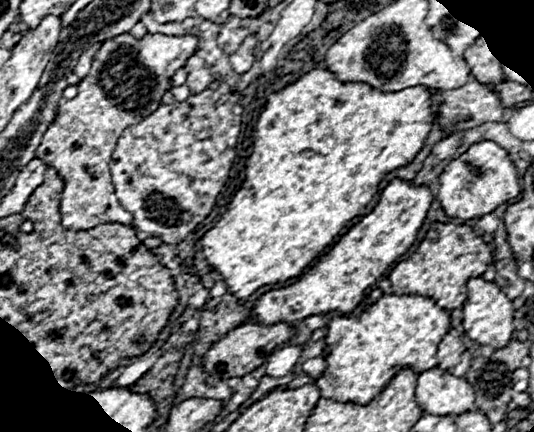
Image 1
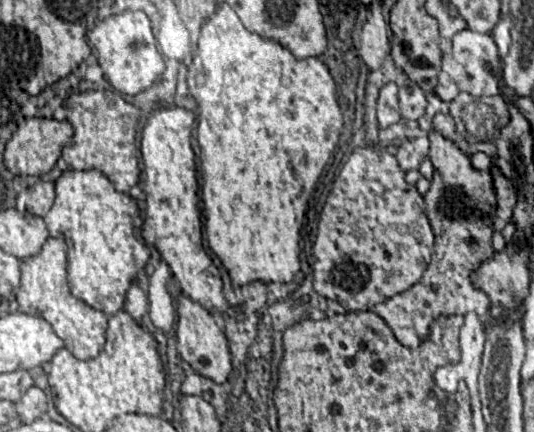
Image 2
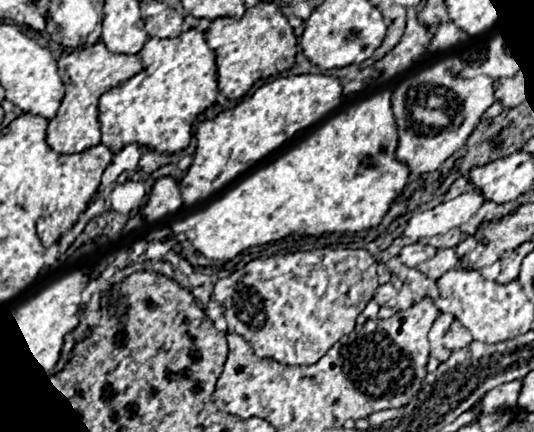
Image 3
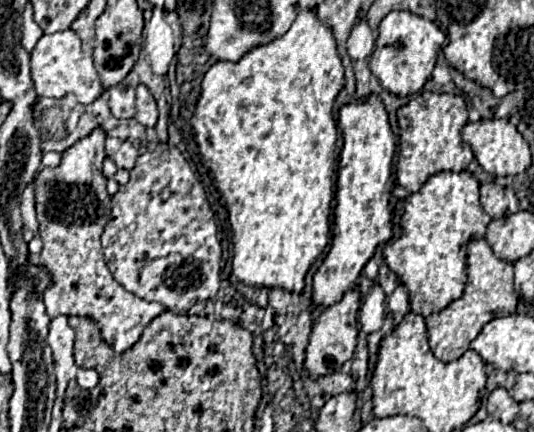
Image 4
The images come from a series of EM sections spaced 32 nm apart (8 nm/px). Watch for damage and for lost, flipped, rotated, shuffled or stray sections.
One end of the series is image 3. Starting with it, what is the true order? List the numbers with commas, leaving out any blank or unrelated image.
3, 1, 4, 2

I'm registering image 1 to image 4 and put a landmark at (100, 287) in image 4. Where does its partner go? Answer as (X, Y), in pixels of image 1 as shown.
(93, 163)

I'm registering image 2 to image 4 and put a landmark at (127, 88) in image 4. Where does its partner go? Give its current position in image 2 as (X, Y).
(406, 88)

